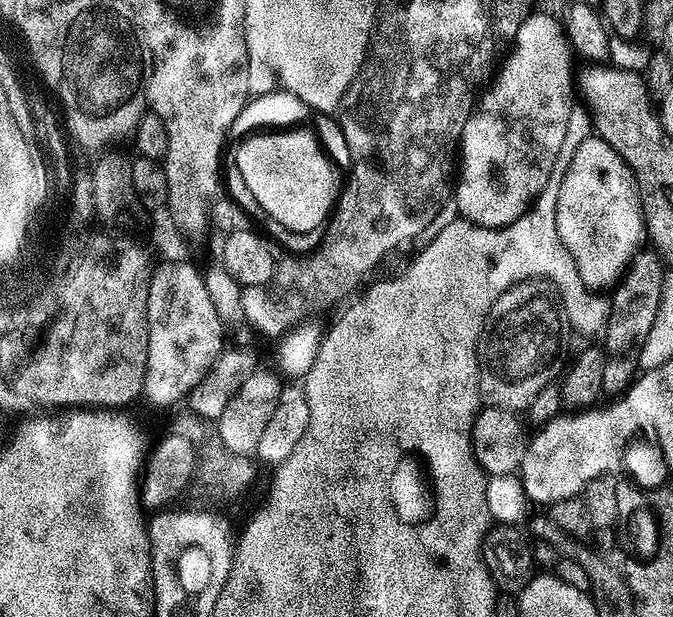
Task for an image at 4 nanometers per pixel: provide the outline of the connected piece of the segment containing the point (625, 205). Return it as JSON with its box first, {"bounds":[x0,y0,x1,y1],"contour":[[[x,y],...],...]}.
{"bounds":[556,136,646,290],"contour":[[[588,136],[574,154],[567,157],[568,169],[558,180],[556,225],[562,246],[570,250],[582,282],[593,290],[611,289],[620,283],[633,257],[646,240],[644,211],[636,179],[624,159],[601,136]]]}

